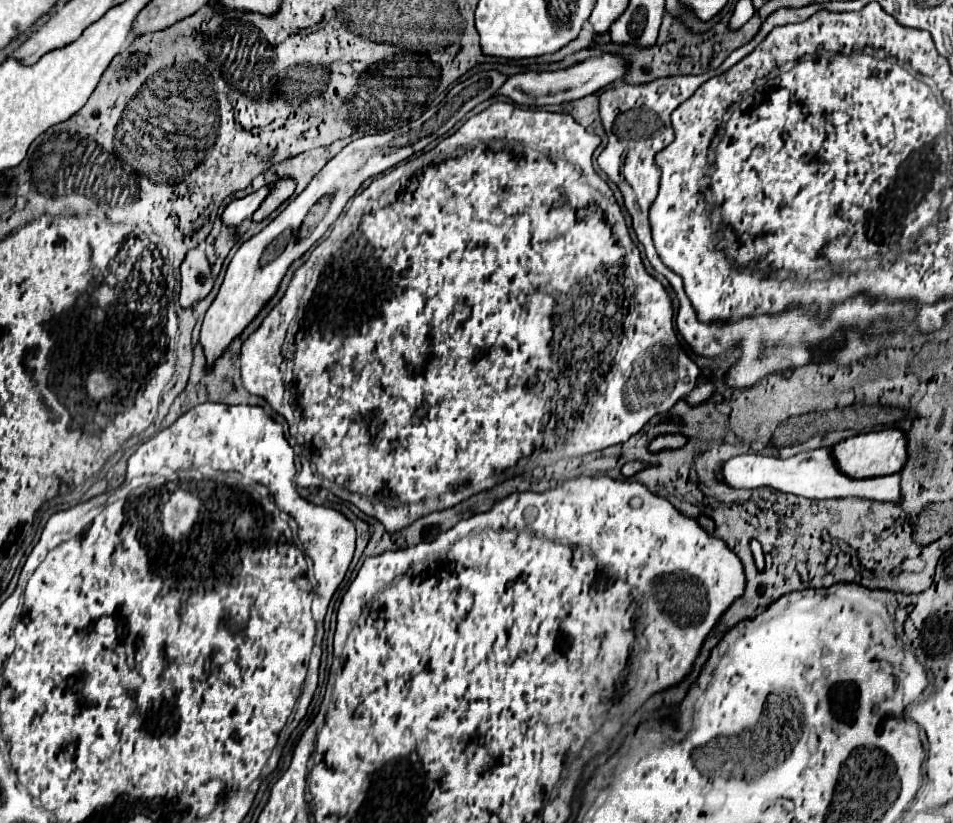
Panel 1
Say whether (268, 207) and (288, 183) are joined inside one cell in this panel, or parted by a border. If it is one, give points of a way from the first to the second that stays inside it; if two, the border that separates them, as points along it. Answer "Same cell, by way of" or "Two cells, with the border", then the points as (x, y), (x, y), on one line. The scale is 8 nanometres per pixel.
Same cell, by way of (277, 194)

